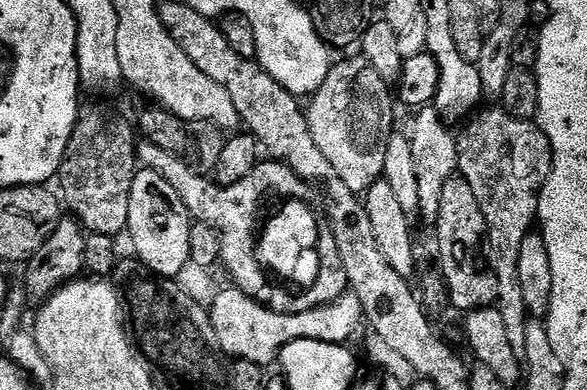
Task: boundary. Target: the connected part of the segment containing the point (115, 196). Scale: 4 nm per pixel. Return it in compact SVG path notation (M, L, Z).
M95 103L93 107L85 106L78 112L75 129L72 131L71 141L64 153L64 161L57 174L57 181L61 183L60 194L66 206L72 211L72 216L81 222L88 234L111 236L116 238L119 233L128 230L130 219L131 187L134 177L139 170L137 162L137 133L134 126L121 117L115 110L105 107L103 103Z

